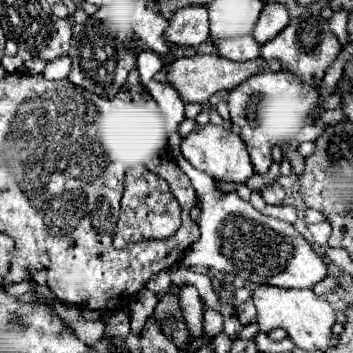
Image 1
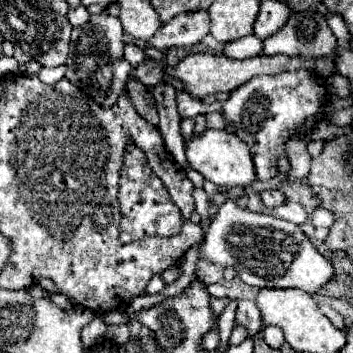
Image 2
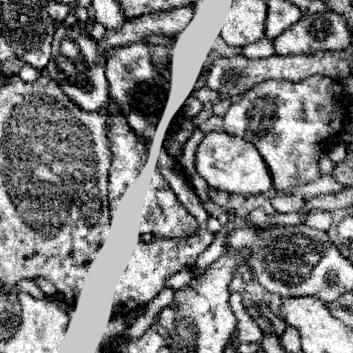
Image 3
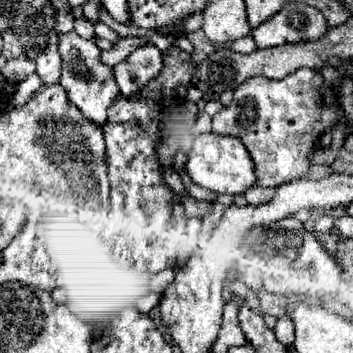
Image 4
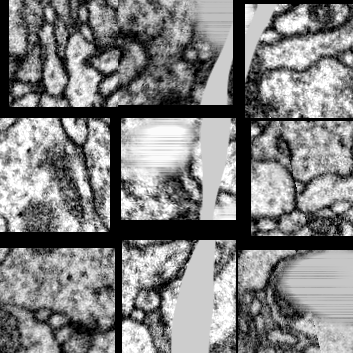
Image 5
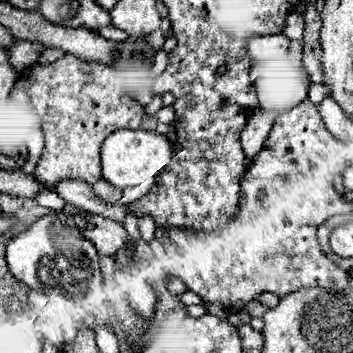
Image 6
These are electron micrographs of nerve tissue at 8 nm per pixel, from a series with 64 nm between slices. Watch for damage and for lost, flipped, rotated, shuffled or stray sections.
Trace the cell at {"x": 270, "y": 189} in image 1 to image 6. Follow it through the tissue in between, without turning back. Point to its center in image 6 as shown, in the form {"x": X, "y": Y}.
{"x": 102, "y": 190}

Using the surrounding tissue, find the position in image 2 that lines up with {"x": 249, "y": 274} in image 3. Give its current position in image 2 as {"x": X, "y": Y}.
{"x": 232, "y": 269}

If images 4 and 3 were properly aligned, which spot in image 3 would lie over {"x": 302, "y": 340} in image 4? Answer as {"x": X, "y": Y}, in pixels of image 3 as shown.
{"x": 312, "y": 343}

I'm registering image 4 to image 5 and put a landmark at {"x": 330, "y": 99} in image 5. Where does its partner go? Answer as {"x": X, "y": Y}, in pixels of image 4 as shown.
{"x": 304, "y": 107}

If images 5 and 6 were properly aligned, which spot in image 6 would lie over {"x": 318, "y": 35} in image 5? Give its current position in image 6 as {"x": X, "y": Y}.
{"x": 70, "y": 32}

